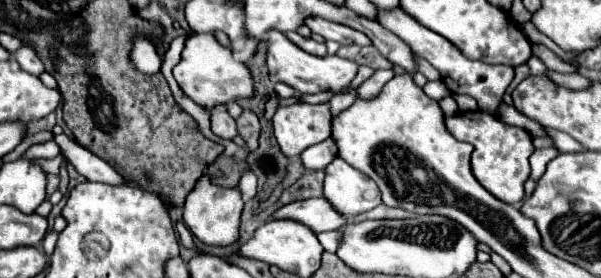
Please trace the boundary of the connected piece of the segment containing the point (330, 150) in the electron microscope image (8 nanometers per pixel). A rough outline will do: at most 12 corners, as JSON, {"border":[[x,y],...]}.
{"border":[[332,138],[306,148],[300,162],[306,170],[326,168],[336,158]]}

